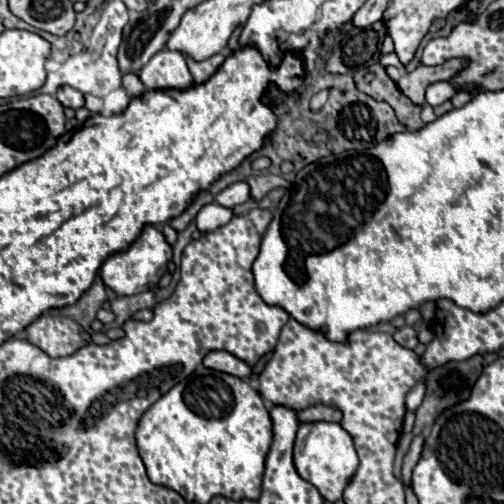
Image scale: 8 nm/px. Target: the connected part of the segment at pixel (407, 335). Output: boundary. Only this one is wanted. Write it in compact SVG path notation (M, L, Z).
M400 327L396 333L394 333L394 339L402 345L402 347L408 347L408 349L414 349L418 345L418 335L412 327Z

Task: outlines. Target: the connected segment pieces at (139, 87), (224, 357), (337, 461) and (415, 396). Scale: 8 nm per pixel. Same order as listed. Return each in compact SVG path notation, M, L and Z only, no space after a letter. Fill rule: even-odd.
M128 73L126 79L124 79L124 83L126 83L126 89L128 89L130 97L140 97L140 95L146 91L144 83L142 83L134 73Z
M210 351L204 357L204 365L208 369L224 371L224 373L230 373L230 375L236 375L236 377L242 377L242 379L252 375L252 367L246 361L242 361L242 359L234 357L232 353L228 353L228 351Z
M300 423L294 441L294 467L304 481L312 483L318 489L322 499L332 503L338 501L342 497L344 487L348 485L348 479L358 469L358 455L350 433L340 423Z
M418 383L408 395L406 395L406 411L416 411L424 399L424 383Z

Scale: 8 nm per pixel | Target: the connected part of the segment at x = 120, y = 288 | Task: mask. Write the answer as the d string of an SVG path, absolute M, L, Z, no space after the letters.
M146 225L142 229L142 233L138 235L138 239L130 245L128 251L114 253L102 263L100 277L102 277L104 285L110 287L114 293L136 295L136 293L142 293L142 291L150 289L160 279L160 275L166 269L170 259L172 259L172 247L166 243L162 231L156 229L154 225Z

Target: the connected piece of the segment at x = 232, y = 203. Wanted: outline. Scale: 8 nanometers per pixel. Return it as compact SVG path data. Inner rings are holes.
M236 181L216 195L216 201L224 207L236 207L250 199L250 187L246 181Z

